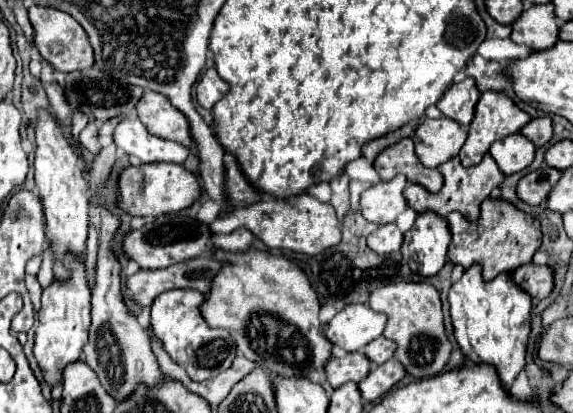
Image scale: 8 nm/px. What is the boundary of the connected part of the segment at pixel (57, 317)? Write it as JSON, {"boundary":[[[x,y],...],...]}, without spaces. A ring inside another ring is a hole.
{"boundary":[[[71,257],[65,263],[73,275],[65,285],[53,281],[51,287],[43,291],[41,309],[39,309],[39,327],[35,333],[35,347],[33,347],[39,369],[51,389],[63,381],[63,375],[61,375],[63,369],[69,363],[81,359],[83,347],[87,343],[89,325],[91,325],[91,291],[87,287],[85,265],[79,261],[73,261]]]}

